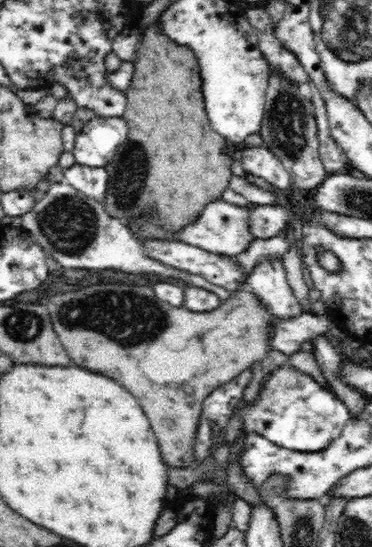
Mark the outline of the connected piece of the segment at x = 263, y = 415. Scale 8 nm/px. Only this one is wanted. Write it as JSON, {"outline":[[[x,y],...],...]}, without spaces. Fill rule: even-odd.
{"outline":[[[286,364],[268,378],[262,400],[252,408],[244,408],[243,422],[250,433],[259,434],[277,446],[292,451],[316,452],[328,448],[340,436],[349,418],[346,403],[332,390]]]}

